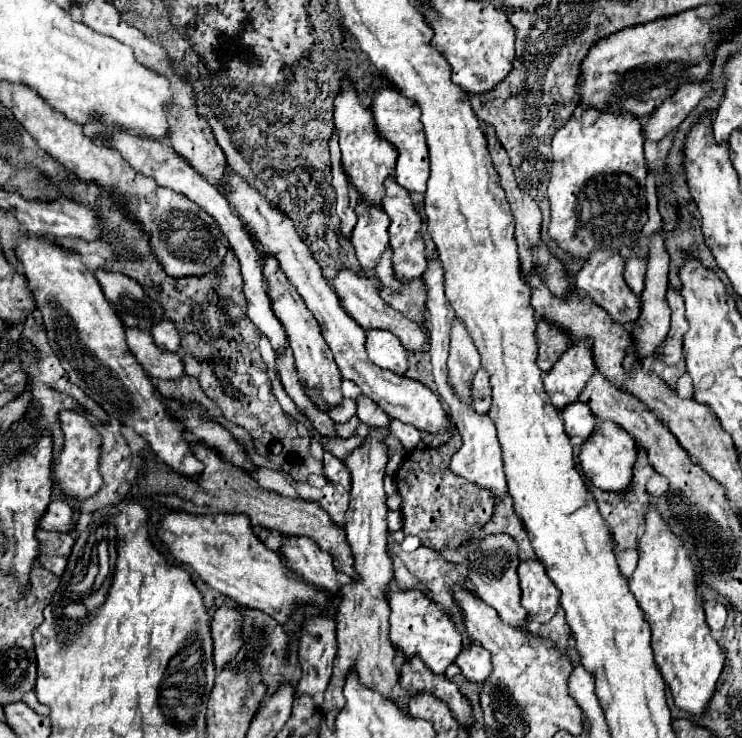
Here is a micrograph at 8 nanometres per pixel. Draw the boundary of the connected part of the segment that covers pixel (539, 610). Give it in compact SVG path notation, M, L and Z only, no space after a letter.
M524 560L518 566L522 586L522 606L528 610L530 622L548 622L560 604L560 592L548 580L546 568L538 560Z

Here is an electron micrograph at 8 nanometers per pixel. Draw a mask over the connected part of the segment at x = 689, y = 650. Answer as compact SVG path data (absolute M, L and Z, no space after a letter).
M656 510L646 514L646 530L640 538L640 548L638 568L630 576L630 590L650 624L656 666L672 692L674 704L700 718L704 708L708 708L708 700L714 696L726 654L710 636L710 628L704 620L704 610L696 596L694 564L688 560L682 542L670 532Z

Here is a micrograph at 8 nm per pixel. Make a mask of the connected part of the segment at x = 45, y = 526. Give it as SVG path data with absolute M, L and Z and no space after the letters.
M54 498L44 514L44 518L40 520L40 528L42 530L56 530L56 532L74 532L76 530L76 522L74 522L74 512L72 508L62 502L60 498Z

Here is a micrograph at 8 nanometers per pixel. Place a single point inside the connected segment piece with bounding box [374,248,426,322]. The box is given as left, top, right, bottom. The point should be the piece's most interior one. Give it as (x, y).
(407, 297)

